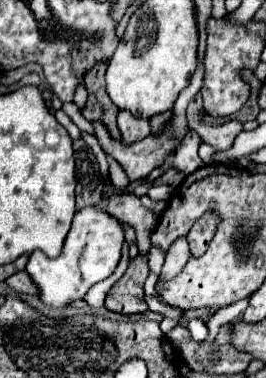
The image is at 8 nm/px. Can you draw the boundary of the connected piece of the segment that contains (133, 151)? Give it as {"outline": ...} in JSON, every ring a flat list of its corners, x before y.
{"outline":[[100,121,94,123,94,127,102,149,124,167,130,181,138,181,150,175,156,167,162,167,164,157,174,155,182,145,182,141,174,137,172,121,168,121,168,125,160,133,150,133,146,139,128,147,124,147,120,141,114,141]]}

